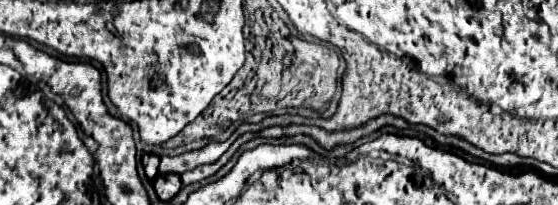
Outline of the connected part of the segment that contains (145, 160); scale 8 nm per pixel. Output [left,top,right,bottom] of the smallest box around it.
[141,154,159,180]

